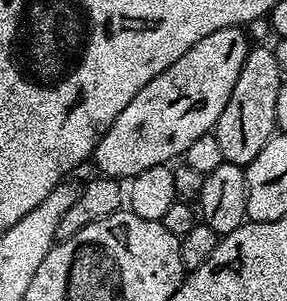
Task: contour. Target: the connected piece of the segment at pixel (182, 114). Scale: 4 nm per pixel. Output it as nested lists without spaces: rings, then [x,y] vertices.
[[[227,27],[202,37],[198,45],[186,49],[170,69],[158,73],[150,85],[146,85],[114,117],[114,121],[100,138],[94,152],[94,164],[101,176],[117,181],[131,180],[133,175],[142,173],[154,165],[168,165],[175,157],[183,156],[186,149],[198,137],[209,134],[215,128],[226,101],[238,81],[238,73],[246,61],[250,40],[244,27]]]

